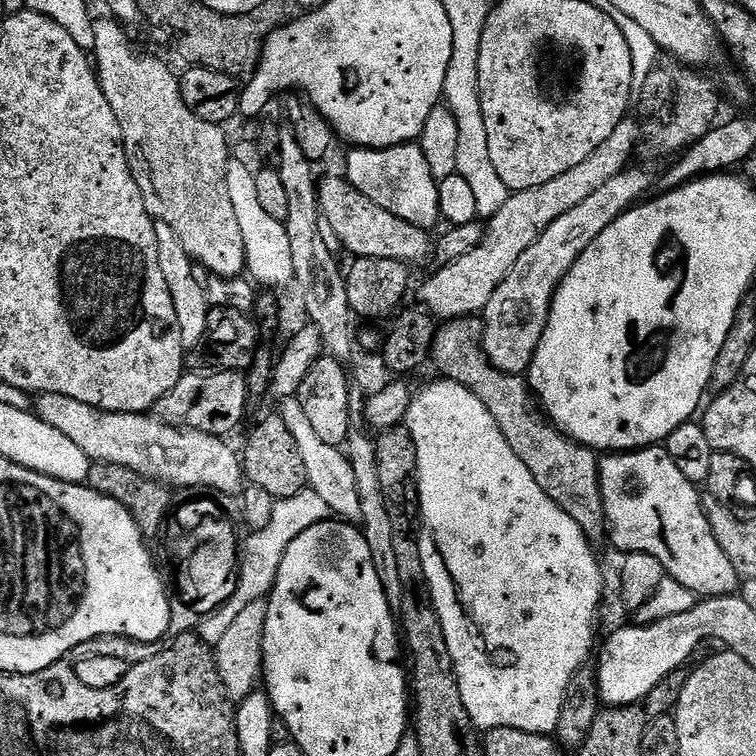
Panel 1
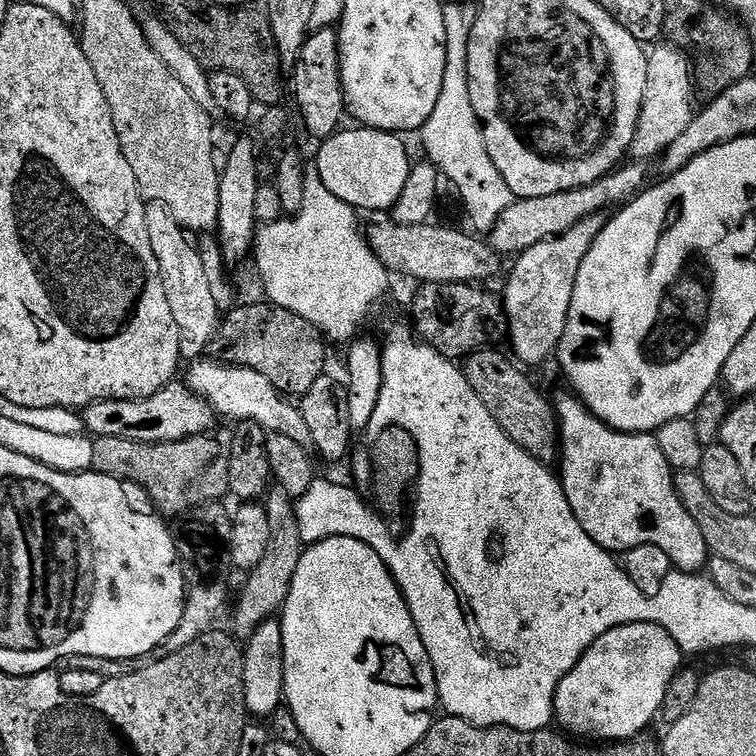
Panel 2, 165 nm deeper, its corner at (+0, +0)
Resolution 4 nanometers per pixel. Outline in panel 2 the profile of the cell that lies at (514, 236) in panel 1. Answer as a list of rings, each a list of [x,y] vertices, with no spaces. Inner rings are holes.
[[[671,42],[657,43],[648,52],[646,94],[630,149],[633,161],[649,162],[648,160],[654,156],[661,157],[671,144],[678,142],[678,137],[685,132],[686,126],[690,126],[690,122],[694,119],[698,111],[697,85],[694,83],[694,64],[692,68],[688,56],[689,53],[685,49]]]

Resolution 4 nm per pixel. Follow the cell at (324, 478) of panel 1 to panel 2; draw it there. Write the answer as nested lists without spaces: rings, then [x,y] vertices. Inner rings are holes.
[[[201,358],[189,368],[192,369],[189,370],[188,377],[186,377],[188,389],[195,396],[201,396],[217,417],[229,416],[232,422],[253,420],[258,422],[258,426],[262,426],[267,433],[281,432],[286,434],[286,438],[294,438],[294,442],[298,442],[301,446],[311,445],[310,429],[306,427],[306,418],[302,418],[299,407],[291,399],[285,398],[270,382],[266,382],[266,378],[262,378],[262,374],[249,368],[240,368],[236,364],[221,364],[215,358]]]

